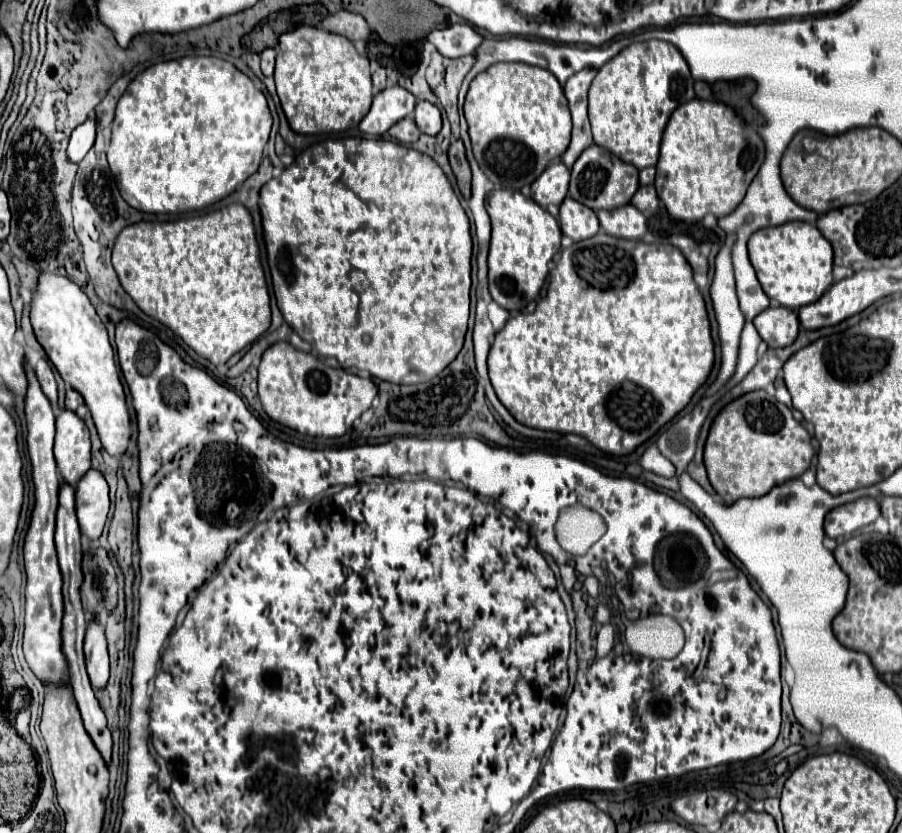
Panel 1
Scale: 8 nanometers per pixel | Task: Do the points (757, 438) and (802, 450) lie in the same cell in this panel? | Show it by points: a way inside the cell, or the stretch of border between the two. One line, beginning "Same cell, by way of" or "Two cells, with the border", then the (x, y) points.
Same cell, by way of (783, 450), (799, 449)

